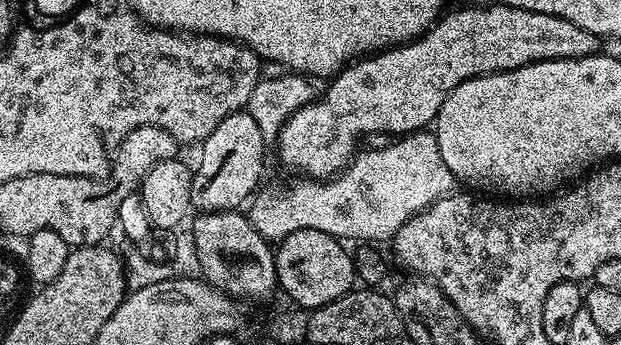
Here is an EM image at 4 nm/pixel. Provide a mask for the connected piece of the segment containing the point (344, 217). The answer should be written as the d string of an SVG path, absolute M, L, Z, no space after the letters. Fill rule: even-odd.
M416 131L392 141L395 141L392 145L383 145L380 149L356 152L347 162L346 168L330 179L295 179L288 189L283 189L280 193L260 192L250 202L251 224L260 235L268 239L282 239L298 229L316 229L340 239L352 237L355 243L390 242L396 231L412 215L423 212L438 197L446 197L457 185L455 176L451 174L449 167L445 167L445 159L441 159L434 132Z

